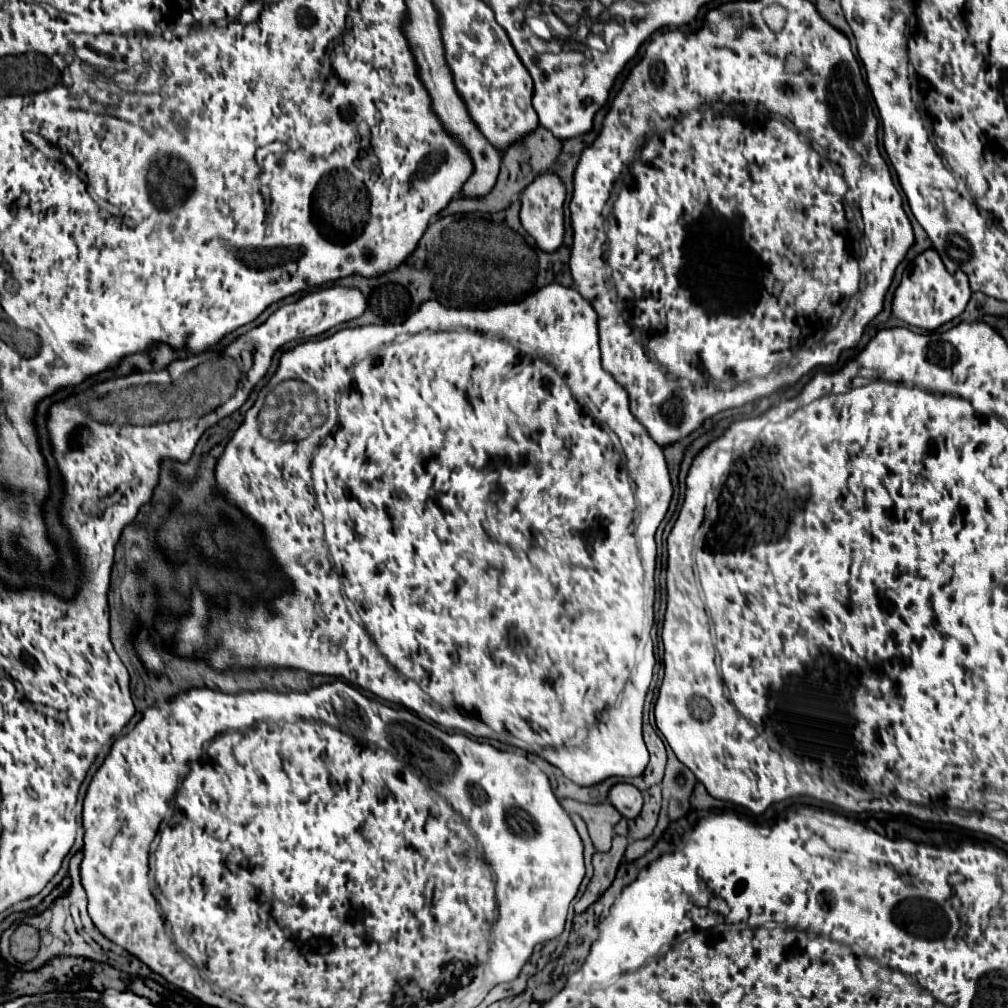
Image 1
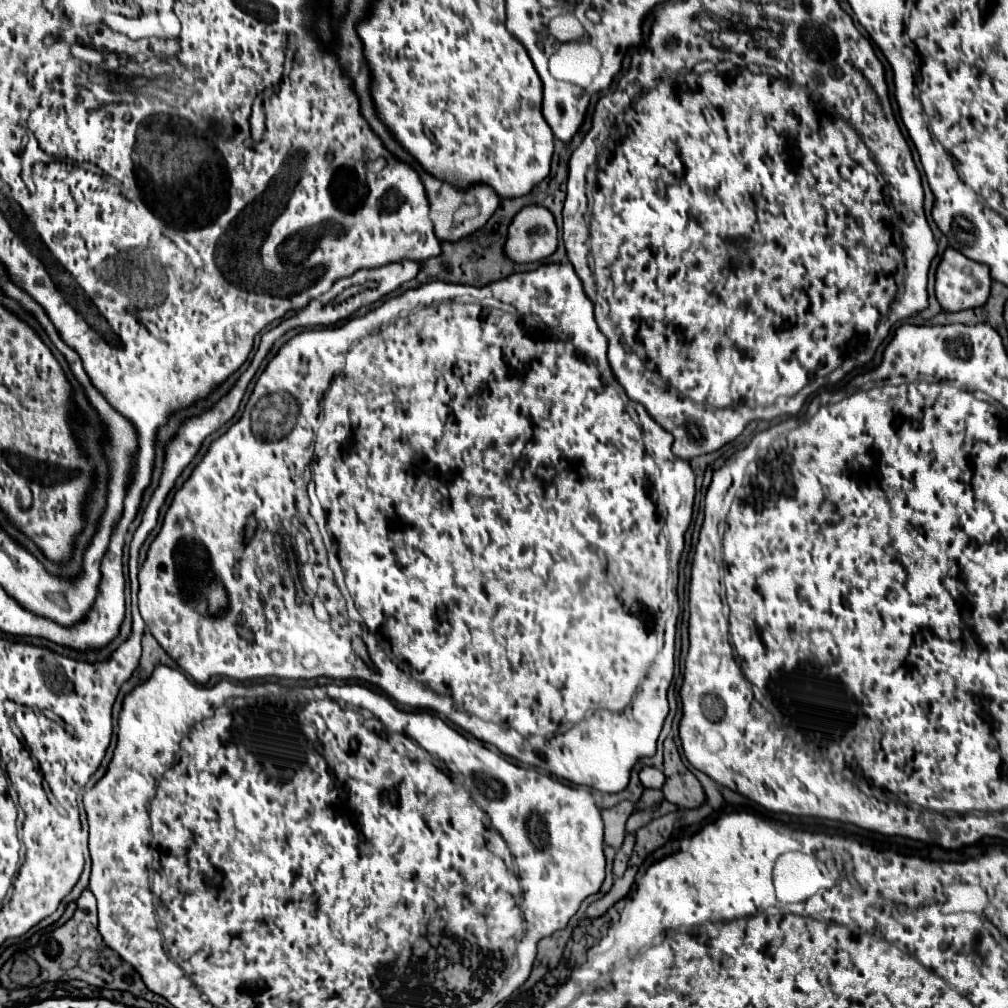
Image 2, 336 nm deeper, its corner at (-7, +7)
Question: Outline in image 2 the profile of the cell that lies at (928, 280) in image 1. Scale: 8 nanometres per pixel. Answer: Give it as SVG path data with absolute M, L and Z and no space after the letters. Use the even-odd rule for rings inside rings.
M946 248L944 256L938 264L938 270L936 270L936 298L942 306L942 310L960 312L960 310L982 306L988 300L990 284L992 284L992 278L990 278L988 266L982 266L982 264L966 258L964 254L960 254L954 248Z

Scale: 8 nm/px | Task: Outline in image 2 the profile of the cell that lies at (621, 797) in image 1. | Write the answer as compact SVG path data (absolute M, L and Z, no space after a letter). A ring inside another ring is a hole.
M646 766L640 772L640 780L642 780L644 788L662 788L664 782L666 782L666 776L664 776L662 770L652 768L652 766Z

